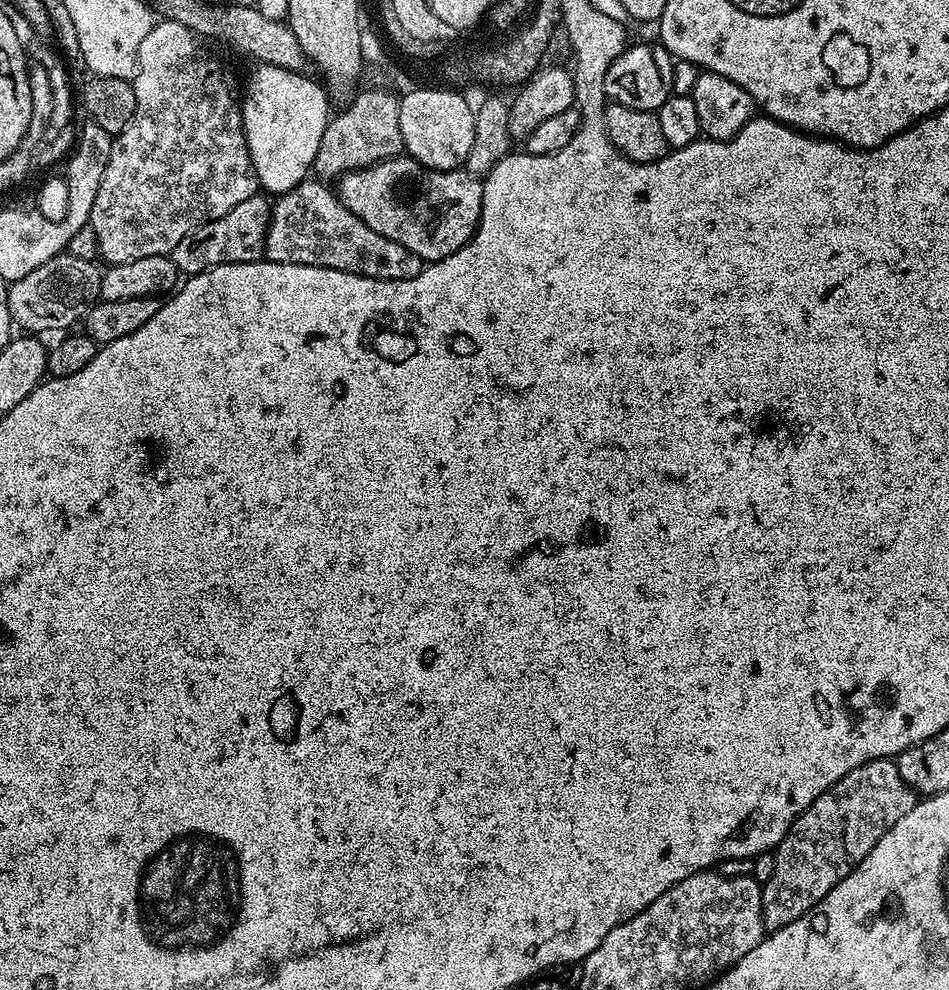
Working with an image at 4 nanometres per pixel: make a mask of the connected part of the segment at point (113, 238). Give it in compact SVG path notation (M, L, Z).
M161 19L153 23L150 34L142 38L142 46L138 46L138 58L136 59L136 75L132 77L132 89L136 99L134 118L122 129L120 135L115 137L110 150L110 162L106 162L106 174L102 174L102 186L98 186L98 198L94 198L94 210L88 219L90 227L94 230L96 250L99 259L105 265L121 264L122 262L134 262L138 258L150 258L151 256L166 256L196 228L201 228L206 222L214 218L222 218L222 214L230 214L234 206L246 202L246 198L257 195L258 185L256 171L250 158L250 150L246 146L246 134L240 117L240 104L232 97L228 84L224 81L224 72L216 60L208 57L208 52L203 48L201 41L193 36L186 26L182 26L173 20Z

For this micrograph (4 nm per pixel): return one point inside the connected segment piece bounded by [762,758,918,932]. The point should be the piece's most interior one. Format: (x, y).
(826, 842)

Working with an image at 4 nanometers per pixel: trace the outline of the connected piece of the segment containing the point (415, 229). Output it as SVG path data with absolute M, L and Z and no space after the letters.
M401 154L391 156L389 160L379 160L368 168L346 172L339 177L339 184L338 195L342 206L346 206L354 218L362 218L370 230L378 230L378 234L386 234L386 238L402 242L406 250L414 250L414 254L418 254L425 262L435 262L454 254L463 244L468 243L480 224L484 185L481 177L465 170L424 168L411 156Z

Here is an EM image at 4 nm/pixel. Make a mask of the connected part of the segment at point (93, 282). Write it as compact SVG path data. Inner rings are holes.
M61 254L50 258L50 262L42 262L42 266L30 270L26 278L18 278L7 285L8 313L12 316L13 325L30 334L59 333L61 330L71 329L68 327L76 319L77 323L82 314L97 303L101 275L101 265L95 259Z

